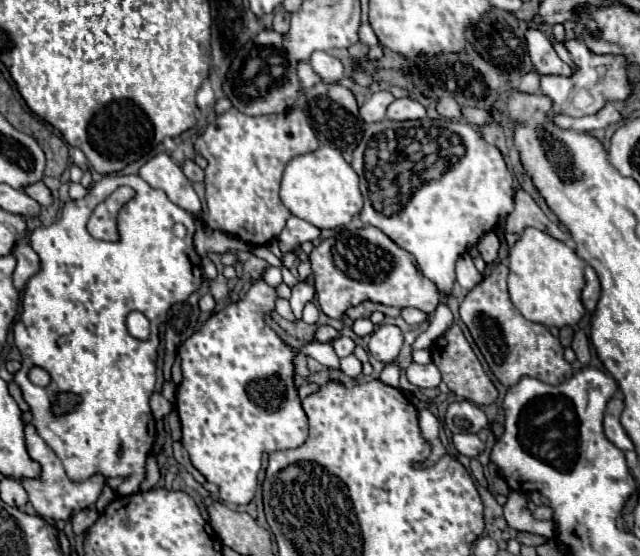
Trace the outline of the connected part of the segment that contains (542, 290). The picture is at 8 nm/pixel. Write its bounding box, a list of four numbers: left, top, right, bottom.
[508,227,586,327]

